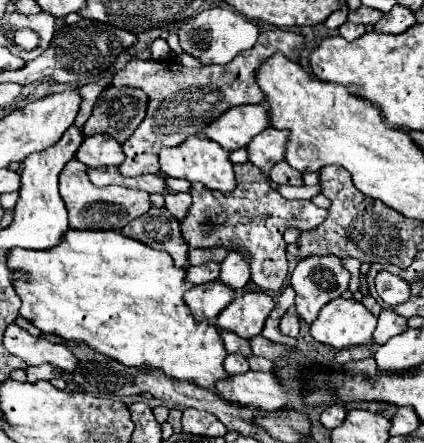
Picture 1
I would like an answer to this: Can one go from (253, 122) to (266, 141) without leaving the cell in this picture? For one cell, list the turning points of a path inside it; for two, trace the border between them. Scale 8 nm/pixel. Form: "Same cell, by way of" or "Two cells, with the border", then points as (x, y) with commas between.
Two cells, with the border (247, 147), (247, 144), (250, 144), (251, 140), (255, 139), (255, 136), (258, 136), (261, 132), (267, 131), (269, 128), (272, 128)

